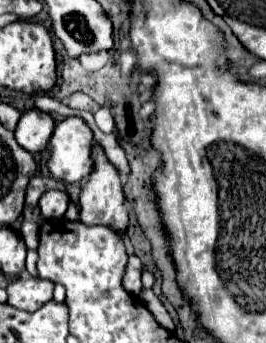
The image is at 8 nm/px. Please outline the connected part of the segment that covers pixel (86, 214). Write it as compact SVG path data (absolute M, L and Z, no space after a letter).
M96 144L92 150L94 156L94 170L88 176L88 182L84 184L80 192L80 222L82 224L102 224L112 228L116 234L126 232L128 228L128 210L124 206L124 192L122 192L122 180L118 170L108 162L104 150Z

